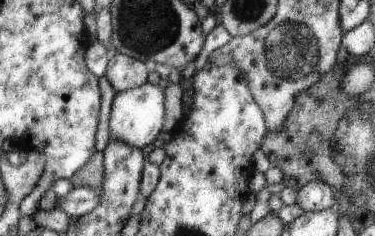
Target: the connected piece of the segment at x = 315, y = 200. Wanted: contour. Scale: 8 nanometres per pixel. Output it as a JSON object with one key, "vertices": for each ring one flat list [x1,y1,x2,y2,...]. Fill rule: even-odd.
{"vertices":[[312,180,297,190,296,204,304,211,321,211,337,208,334,188,323,180]]}

